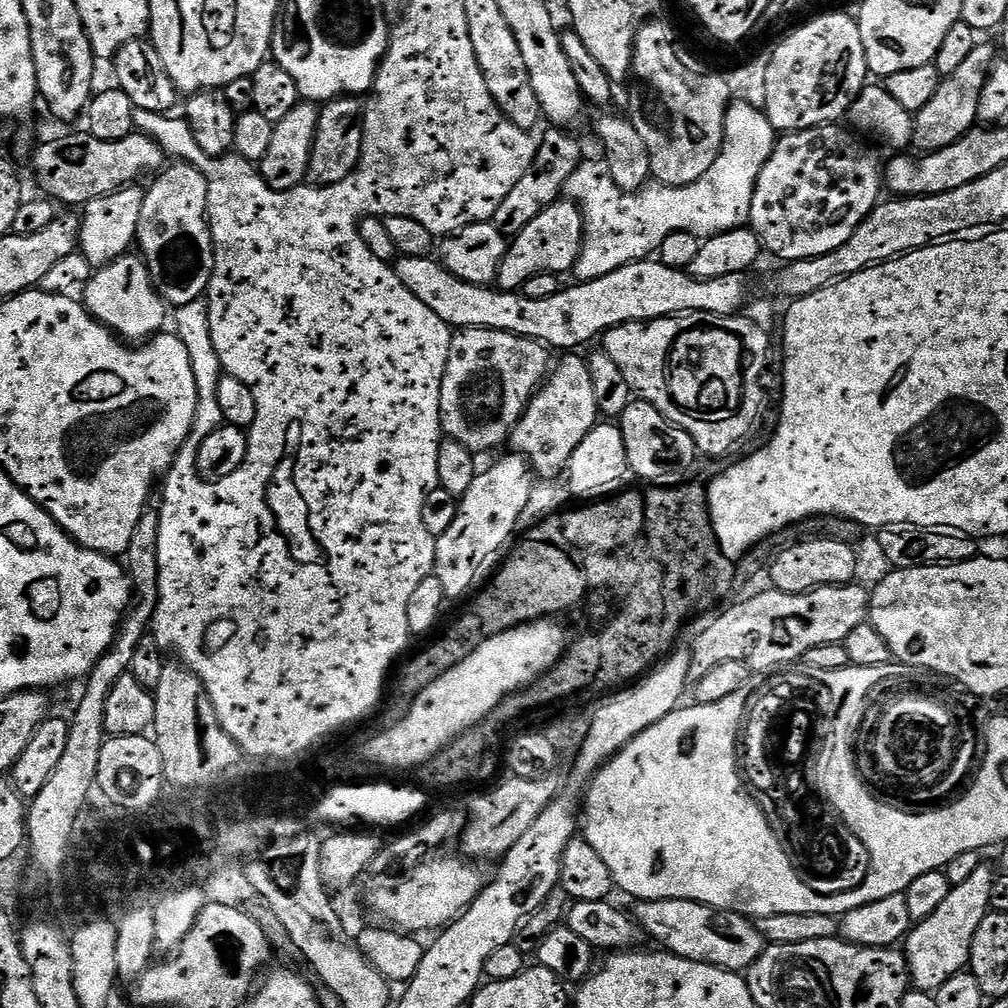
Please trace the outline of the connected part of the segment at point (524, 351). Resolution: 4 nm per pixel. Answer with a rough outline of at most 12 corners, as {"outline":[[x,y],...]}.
{"outline":[[489,328],[452,337],[440,426],[474,454],[511,437],[549,349]]}

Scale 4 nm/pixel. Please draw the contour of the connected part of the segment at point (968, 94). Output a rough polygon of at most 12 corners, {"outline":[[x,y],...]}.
{"outline":[[976,48],[915,113],[912,143],[937,152],[978,124],[998,53]]}

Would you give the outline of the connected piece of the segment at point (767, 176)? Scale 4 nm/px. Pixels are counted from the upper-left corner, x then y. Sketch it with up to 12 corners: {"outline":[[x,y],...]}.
{"outline":[[855,131],[781,135],[748,219],[780,262],[838,250],[881,203]]}

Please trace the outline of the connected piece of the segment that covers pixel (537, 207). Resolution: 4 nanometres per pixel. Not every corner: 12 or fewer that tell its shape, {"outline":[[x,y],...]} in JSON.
{"outline":[[564,130],[539,137],[536,163],[491,224],[517,236],[564,196],[582,161]]}

